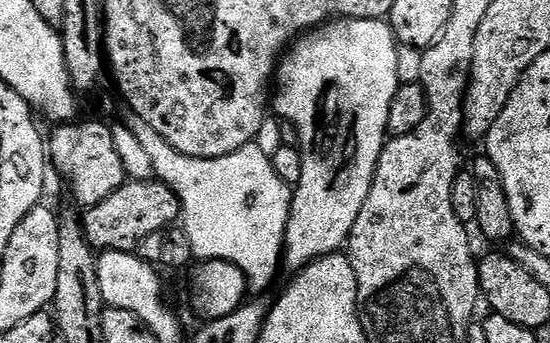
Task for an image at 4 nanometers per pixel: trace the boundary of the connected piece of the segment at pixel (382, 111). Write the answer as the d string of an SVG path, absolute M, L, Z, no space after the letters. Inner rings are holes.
M352 17L349 19L334 19L329 23L307 32L289 46L288 52L281 58L280 64L276 69L276 88L272 93L272 109L279 113L287 126L298 132L298 142L296 148L302 154L302 170L297 185L293 186L290 199L290 218L286 224L286 240L282 246L281 264L286 265L293 271L301 271L314 261L319 261L322 257L329 257L330 254L339 252L349 242L352 223L356 223L356 215L360 215L360 207L364 207L364 199L368 199L368 191L372 187L374 172L378 166L378 160L382 154L382 146L388 140L386 128L388 127L388 111L392 107L392 99L396 95L400 80L397 77L397 49L398 42L394 32L390 30L389 24L385 20L379 19L369 21Z

